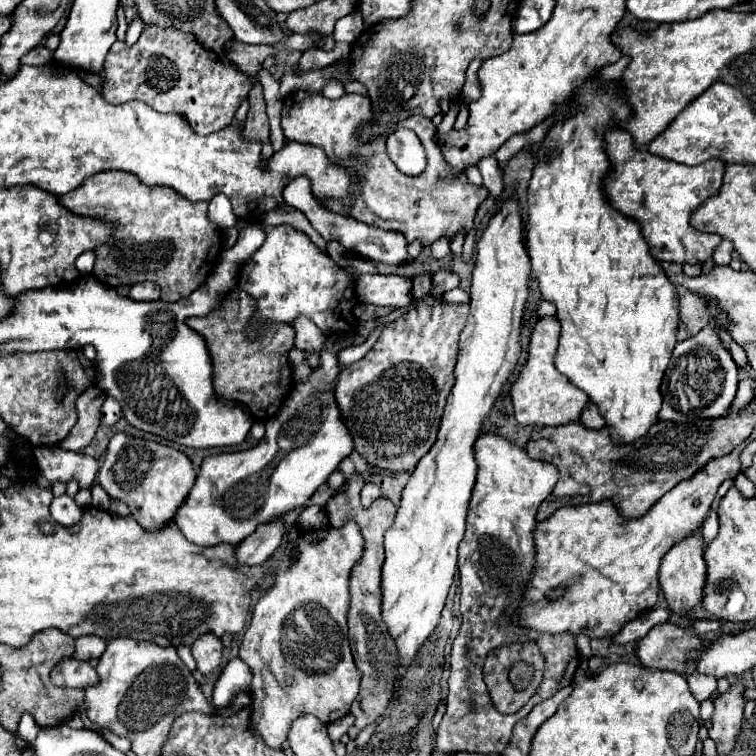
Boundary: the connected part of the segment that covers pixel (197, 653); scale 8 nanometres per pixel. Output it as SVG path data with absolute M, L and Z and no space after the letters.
M203 634L193 642L191 654L193 654L195 662L197 662L197 670L203 676L211 674L219 666L221 650L223 650L223 644L215 634Z

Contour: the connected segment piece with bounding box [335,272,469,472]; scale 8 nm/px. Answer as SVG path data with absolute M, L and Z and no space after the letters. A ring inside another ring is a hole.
M423 272L413 278L413 300L417 302L407 314L397 318L395 322L387 324L375 342L375 346L359 360L355 362L353 370L345 368L339 374L335 396L337 404L343 414L343 422L349 428L355 450L375 468L379 470L391 470L391 472L411 472L415 470L421 456L429 452L429 448L435 444L439 420L445 408L445 400L453 388L455 376L455 362L457 362L457 342L459 334L465 328L465 318L469 312L469 304L447 304L443 302L443 296L431 296L433 288L433 274ZM379 414L385 414L385 418L393 418L395 424L391 426L379 426ZM401 418L409 420L409 426L399 426Z

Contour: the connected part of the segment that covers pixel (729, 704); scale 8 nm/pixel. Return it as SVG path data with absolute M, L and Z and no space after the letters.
M735 684L727 692L719 694L715 698L715 710L711 716L711 730L709 738L713 738L719 754L729 754L729 750L735 746L737 734L741 730L743 722L743 708L745 708L745 688Z

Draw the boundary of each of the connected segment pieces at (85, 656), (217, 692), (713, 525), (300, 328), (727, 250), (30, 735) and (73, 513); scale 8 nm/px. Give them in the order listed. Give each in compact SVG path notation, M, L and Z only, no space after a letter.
M81 636L75 640L75 652L73 658L77 660L91 660L91 658L99 658L105 652L107 642L103 638L97 636Z
M233 658L227 662L227 666L221 670L221 676L215 682L213 688L213 700L211 704L215 708L225 708L233 700L235 692L249 692L251 688L251 670L241 658Z
M711 508L707 518L705 518L705 524L701 526L701 534L705 538L705 544L709 544L715 536L717 536L717 512Z
M301 316L293 320L293 328L295 328L295 348L307 352L307 350L315 350L321 352L321 346L325 342L325 336L321 334L321 330L317 330L317 326L313 326L313 322L309 322L309 318Z
M721 240L721 244L713 252L713 262L727 266L729 260L731 260L731 252L733 252L733 244L727 242L727 240Z
M23 716L21 722L19 722L19 730L17 730L17 734L19 734L23 740L33 742L33 738L37 736L37 732L39 732L37 722L33 722L31 716Z
M67 494L59 496L59 498L53 498L51 502L51 516L55 522L63 524L63 526L73 526L81 520L83 516L83 508L75 504L75 500Z

